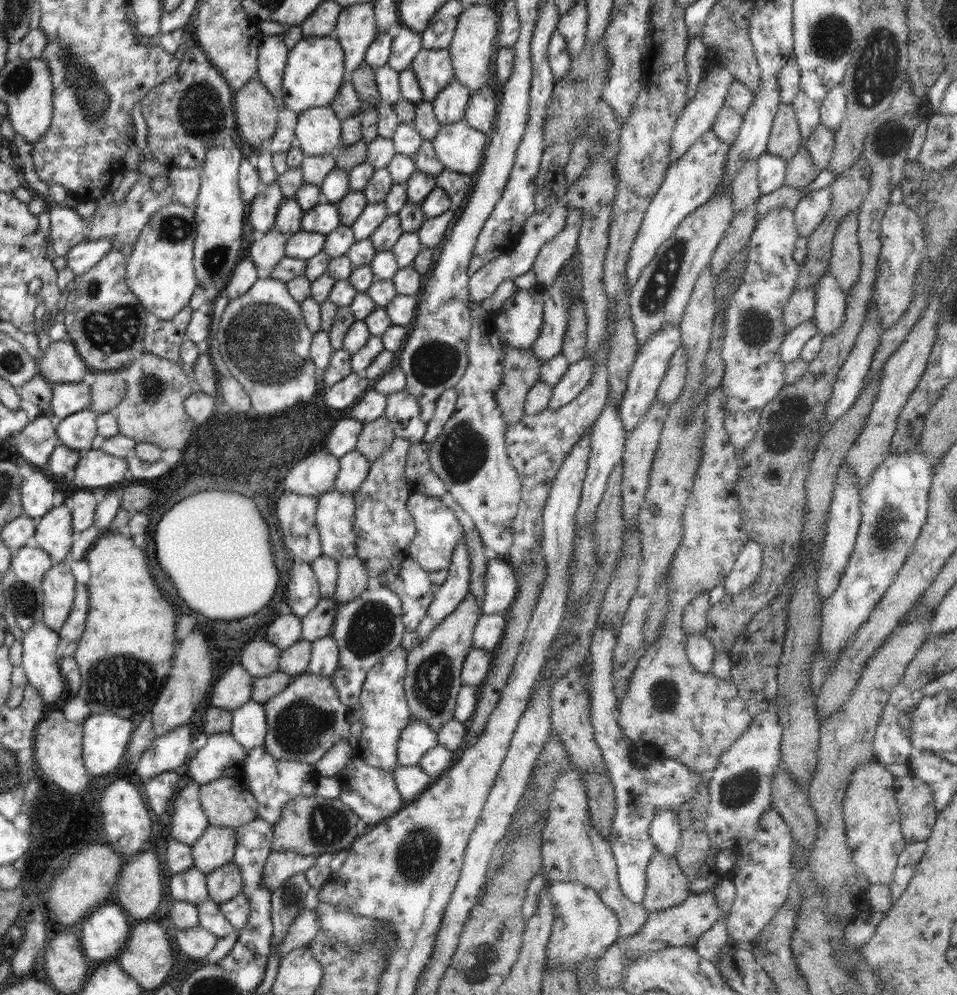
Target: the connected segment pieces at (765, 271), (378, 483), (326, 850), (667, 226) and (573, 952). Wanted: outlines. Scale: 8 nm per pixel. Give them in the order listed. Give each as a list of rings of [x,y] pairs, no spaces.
[[[776,207],[768,214],[762,216],[757,222],[755,230],[750,236],[750,242],[746,248],[748,259],[746,272],[742,278],[742,284],[738,286],[738,292],[734,292],[725,312],[725,334],[722,361],[724,363],[724,376],[721,380],[724,392],[726,393],[726,416],[723,423],[729,440],[740,454],[754,438],[759,429],[760,411],[768,404],[785,385],[783,374],[785,362],[779,354],[780,345],[785,338],[785,324],[783,323],[784,307],[788,299],[794,293],[796,279],[798,279],[798,264],[792,254],[794,245],[798,241],[795,215],[792,210],[786,207]]]
[[[402,437],[393,441],[382,454],[371,463],[366,480],[354,493],[356,533],[356,554],[367,568],[369,576],[379,576],[391,565],[397,556],[407,556],[407,548],[415,537],[416,527],[406,503],[411,492],[406,484],[405,462],[411,442]]]
[[[318,794],[294,797],[284,805],[279,821],[273,826],[274,840],[271,850],[291,850],[302,856],[334,855],[348,849],[368,828],[339,798],[329,799]]]
[[[710,130],[695,140],[694,144],[691,144],[690,148],[687,148],[687,151],[668,167],[660,188],[646,210],[636,240],[632,244],[628,262],[626,262],[626,279],[630,287],[636,285],[642,270],[650,264],[656,251],[674,234],[682,220],[712,199],[717,190],[717,184],[725,173],[729,146],[730,143],[718,140],[718,137]]]
[[[553,881],[549,891],[555,919],[546,947],[545,970],[570,970],[576,973],[582,960],[604,956],[619,939],[619,920],[617,914],[600,900],[598,893],[586,885]]]

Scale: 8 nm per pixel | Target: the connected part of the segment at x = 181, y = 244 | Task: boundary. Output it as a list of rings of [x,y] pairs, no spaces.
[[[177,202],[160,208],[152,218],[148,220],[146,228],[142,230],[138,242],[132,248],[132,254],[126,259],[126,285],[138,297],[141,305],[162,320],[172,320],[181,308],[190,302],[194,289],[199,285],[193,266],[194,242],[197,236],[198,226],[194,208],[186,207]]]

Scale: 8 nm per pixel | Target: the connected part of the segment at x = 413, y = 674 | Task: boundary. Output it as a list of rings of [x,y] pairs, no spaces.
[[[473,594],[465,599],[450,613],[426,639],[407,652],[404,691],[408,709],[413,721],[426,723],[434,733],[438,733],[445,723],[454,719],[458,694],[462,688],[461,670],[468,651],[473,647],[473,630],[482,615],[481,605]]]

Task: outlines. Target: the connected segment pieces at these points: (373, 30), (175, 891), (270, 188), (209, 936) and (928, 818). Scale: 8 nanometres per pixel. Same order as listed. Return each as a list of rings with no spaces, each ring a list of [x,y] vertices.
[[[372,3],[346,5],[340,9],[333,37],[344,51],[346,78],[350,79],[353,70],[364,62],[366,51],[378,33]]]
[[[196,867],[172,875],[168,888],[175,901],[188,901],[198,906],[209,898],[205,874]]]
[[[277,181],[266,186],[254,197],[250,206],[250,215],[247,216],[254,230],[266,233],[274,229],[278,208],[284,198]]]
[[[200,925],[185,929],[178,929],[174,936],[178,948],[188,954],[190,958],[196,958],[198,962],[205,963],[208,954],[213,951],[218,937]]]
[[[912,774],[896,777],[893,789],[900,813],[902,835],[907,843],[925,841],[938,820],[934,795],[926,782]]]

